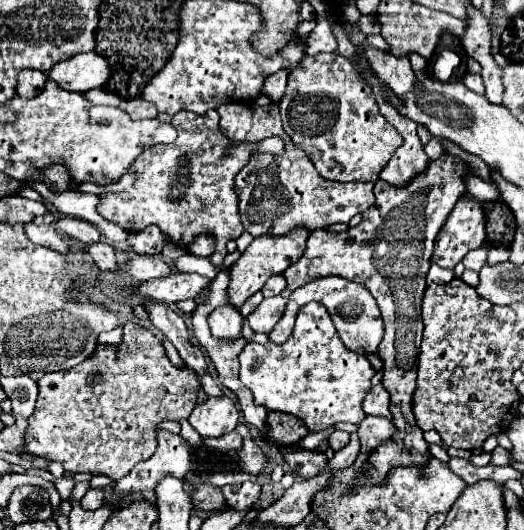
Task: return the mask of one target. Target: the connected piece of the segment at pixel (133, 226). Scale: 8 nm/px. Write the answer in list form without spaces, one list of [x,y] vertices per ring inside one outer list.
[[[209,110],[203,116],[193,112],[177,112],[173,126],[179,132],[171,144],[155,144],[145,148],[133,162],[137,174],[131,190],[101,194],[99,214],[105,220],[121,226],[123,230],[141,232],[147,226],[159,226],[167,242],[189,248],[201,234],[209,234],[215,242],[215,252],[209,256],[213,266],[221,266],[227,256],[227,240],[243,234],[239,218],[239,198],[235,190],[235,176],[247,166],[253,154],[285,152],[285,142],[279,136],[265,138],[261,142],[233,142],[219,130],[219,114]]]

